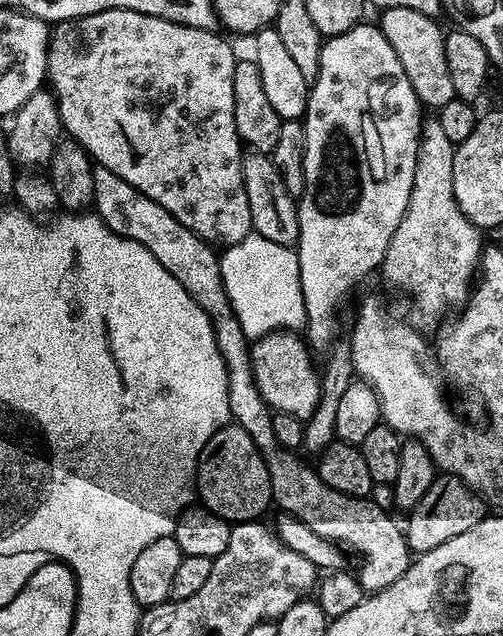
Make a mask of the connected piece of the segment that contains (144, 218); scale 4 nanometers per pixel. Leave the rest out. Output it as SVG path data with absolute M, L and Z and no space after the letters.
M95 165L93 170L95 188L93 203L97 214L103 218L104 223L116 235L122 235L126 239L133 239L136 243L140 243L148 249L159 260L159 263L186 288L190 297L208 314L215 332L215 342L218 344L219 354L227 366L227 398L230 400L231 419L235 422L235 425L245 428L250 438L254 440L254 444L270 472L270 484L272 485L272 496L275 505L277 507L280 505L279 509L283 513L291 514L306 525L310 531L317 533L318 536L330 542L335 542L345 551L360 554L358 579L364 592L375 592L394 584L394 580L398 580L402 576L402 572L406 572L406 568L410 564L408 540L401 523L399 526L378 503L372 502L371 497L351 498L327 486L313 467L311 470L302 459L296 458L300 456L297 456L291 450L282 448L278 444L278 439L274 437L273 413L265 401L262 400L261 393L257 390L257 384L252 372L250 342L241 327L241 322L237 320L228 299L228 293L224 290L225 277L220 272L219 255L215 252L215 249L209 243L202 241L196 234L190 232L184 225L179 224L178 220L170 216L161 205L156 204L146 195L139 193L132 185L127 184L120 176L115 176L114 172L110 172L105 166Z

